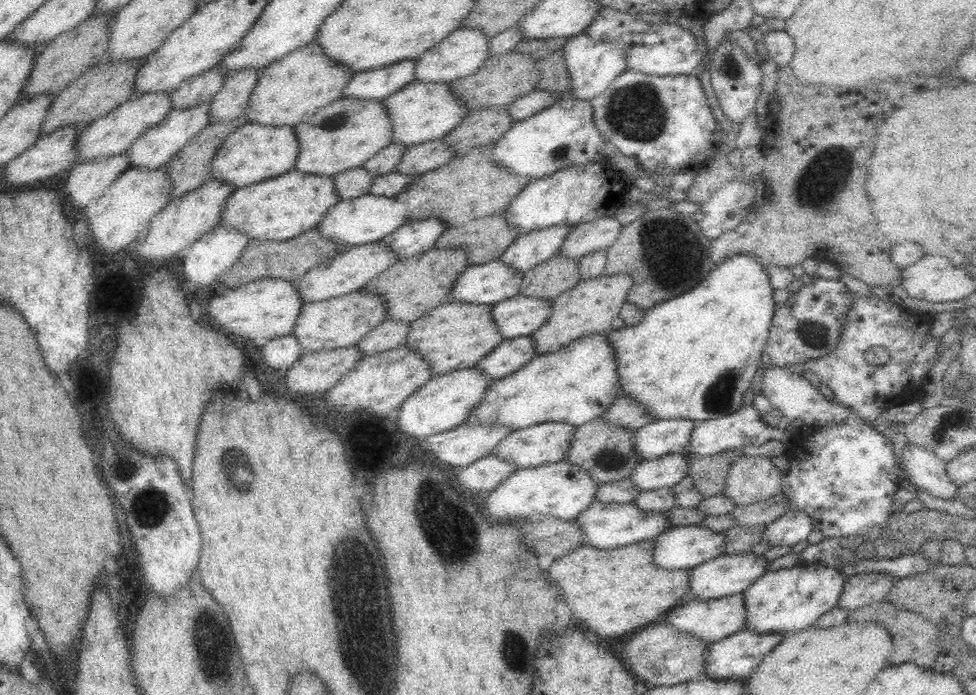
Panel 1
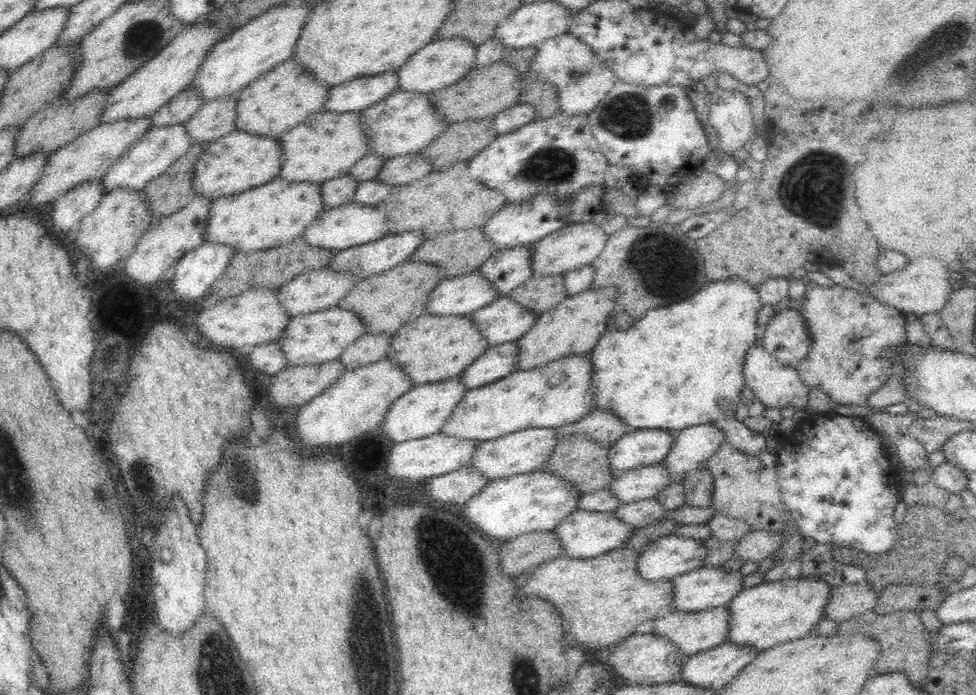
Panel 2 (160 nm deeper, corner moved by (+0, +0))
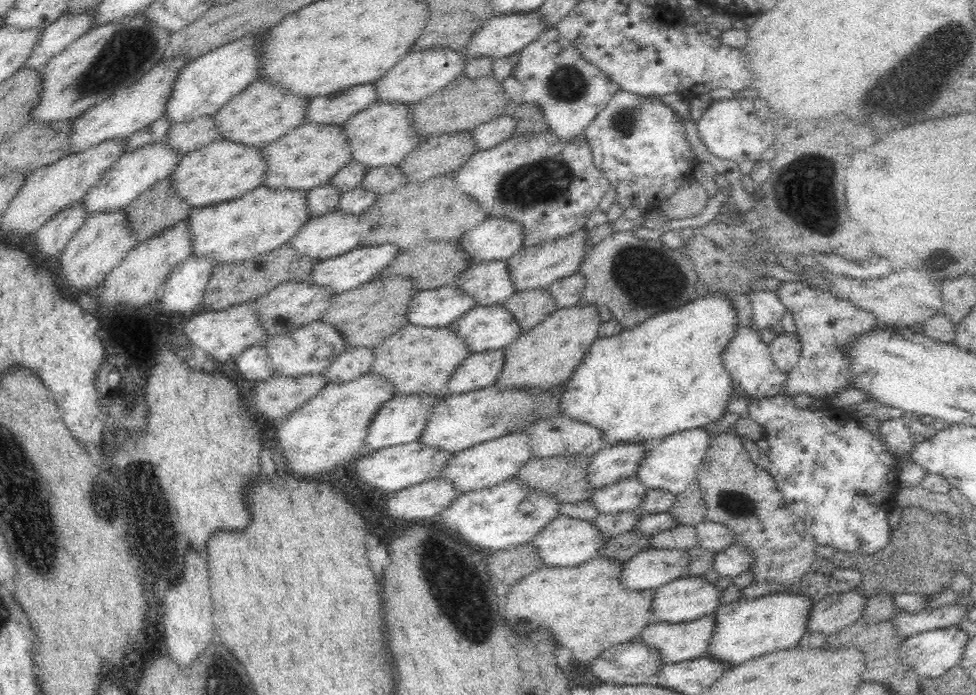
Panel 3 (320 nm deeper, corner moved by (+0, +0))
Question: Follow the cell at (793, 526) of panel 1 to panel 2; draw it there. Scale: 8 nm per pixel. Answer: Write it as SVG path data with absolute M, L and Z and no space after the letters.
M764 530L748 531L736 540L732 558L741 560L742 564L768 559L768 556L782 544L780 535Z

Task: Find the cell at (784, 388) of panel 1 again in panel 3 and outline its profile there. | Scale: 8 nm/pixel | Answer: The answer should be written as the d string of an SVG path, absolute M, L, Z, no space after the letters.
M740 326L733 334L726 349L720 355L724 370L728 371L733 383L746 395L756 399L783 395L786 373L774 366L769 348L761 342L761 336L750 327Z

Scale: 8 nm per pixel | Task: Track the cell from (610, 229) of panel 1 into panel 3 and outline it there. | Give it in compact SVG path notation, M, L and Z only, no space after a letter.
M587 228L580 229L568 236L531 247L520 247L520 250L505 260L508 279L512 281L514 292L546 289L554 281L578 273L578 266L584 260L587 250L584 249Z

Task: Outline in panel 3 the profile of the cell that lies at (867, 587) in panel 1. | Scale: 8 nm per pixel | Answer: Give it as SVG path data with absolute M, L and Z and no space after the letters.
M856 592L829 595L810 608L806 630L828 636L856 622L866 608L865 600Z

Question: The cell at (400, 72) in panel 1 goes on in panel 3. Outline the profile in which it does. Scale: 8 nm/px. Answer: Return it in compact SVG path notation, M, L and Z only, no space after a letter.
M374 82L350 87L331 95L314 97L306 106L304 122L319 125L344 124L357 112L375 102Z

